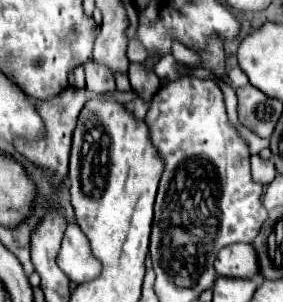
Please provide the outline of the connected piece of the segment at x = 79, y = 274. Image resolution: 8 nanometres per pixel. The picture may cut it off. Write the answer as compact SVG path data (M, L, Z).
M68 225L62 239L58 265L74 283L88 283L100 275L100 263L92 257L90 241L78 225Z

